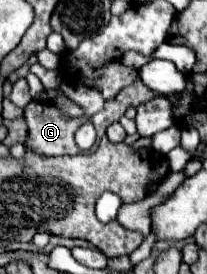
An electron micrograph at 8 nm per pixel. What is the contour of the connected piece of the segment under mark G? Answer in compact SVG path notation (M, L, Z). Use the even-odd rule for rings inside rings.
M34 101L24 109L30 135L26 147L42 155L78 155L82 153L74 141L76 129L84 117L68 117L54 105L34 107Z

